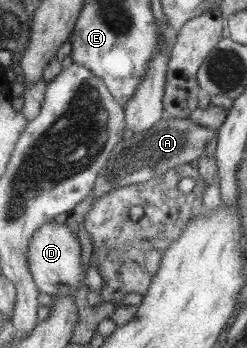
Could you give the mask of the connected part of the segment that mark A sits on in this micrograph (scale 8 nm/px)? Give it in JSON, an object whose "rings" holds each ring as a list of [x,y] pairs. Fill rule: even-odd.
{"rings":[[[164,117],[153,123],[143,133],[133,133],[129,138],[119,140],[109,152],[103,167],[98,171],[95,183],[91,188],[91,195],[97,199],[105,191],[115,187],[151,181],[155,176],[161,176],[168,169],[178,167],[183,163],[190,163],[204,153],[207,142],[217,133],[216,129],[209,129],[197,125],[189,118]]]}

